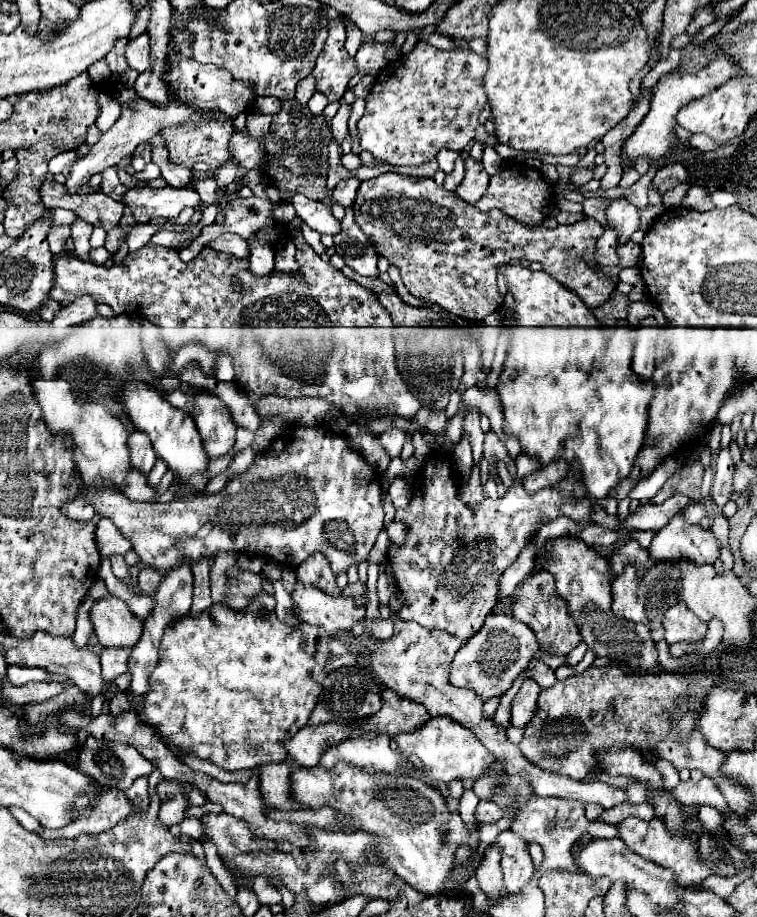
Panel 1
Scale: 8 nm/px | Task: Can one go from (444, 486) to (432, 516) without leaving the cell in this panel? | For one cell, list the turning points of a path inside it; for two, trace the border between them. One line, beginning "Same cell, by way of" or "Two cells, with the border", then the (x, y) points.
Same cell, by way of (428, 497)

